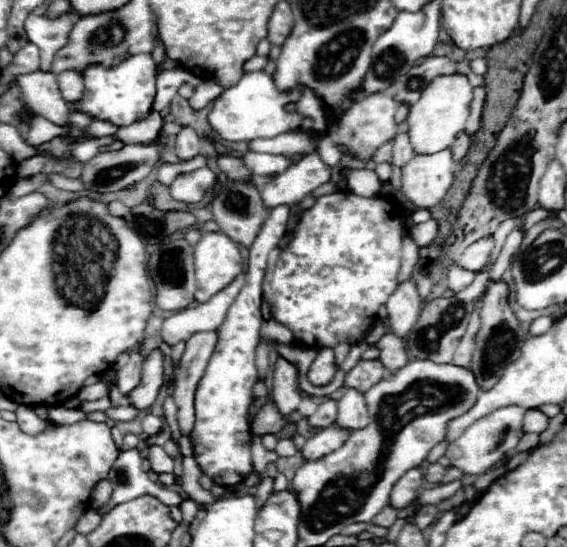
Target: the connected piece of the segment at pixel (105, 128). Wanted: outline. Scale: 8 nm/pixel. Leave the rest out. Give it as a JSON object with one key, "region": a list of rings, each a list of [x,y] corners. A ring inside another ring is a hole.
{"region":[[[93,119],[91,125],[87,127],[87,135],[91,137],[105,137],[105,135],[115,135],[117,127],[109,121],[99,121],[99,119]]]}

